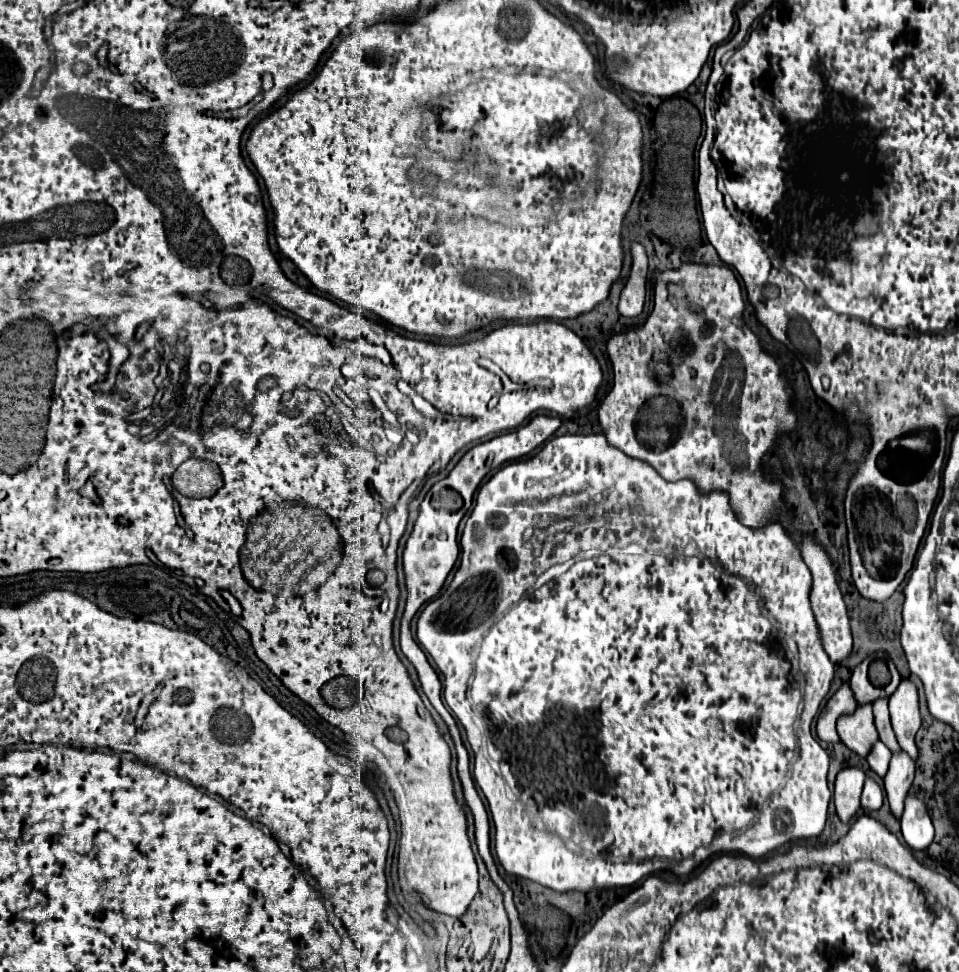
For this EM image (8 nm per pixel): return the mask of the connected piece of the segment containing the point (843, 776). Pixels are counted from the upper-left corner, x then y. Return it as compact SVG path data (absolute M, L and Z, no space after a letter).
M844 768L836 778L834 804L836 804L836 814L844 824L848 824L860 810L860 794L864 780L866 776L858 768Z

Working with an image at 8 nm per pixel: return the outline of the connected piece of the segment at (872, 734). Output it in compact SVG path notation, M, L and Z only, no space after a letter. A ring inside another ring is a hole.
M872 704L858 706L854 714L842 716L838 720L838 734L840 740L858 756L866 758L872 750L872 744L878 740L878 732L872 716Z

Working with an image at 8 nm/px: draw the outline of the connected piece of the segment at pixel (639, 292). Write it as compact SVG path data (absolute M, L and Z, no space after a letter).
M632 244L632 270L618 304L618 310L622 316L634 318L642 312L644 300L646 300L646 278L648 278L646 250L640 244Z

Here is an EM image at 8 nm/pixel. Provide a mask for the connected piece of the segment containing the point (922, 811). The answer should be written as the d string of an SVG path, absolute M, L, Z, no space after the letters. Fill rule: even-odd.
M916 796L906 798L906 808L900 818L902 838L912 852L926 850L934 840L934 826L924 802Z

